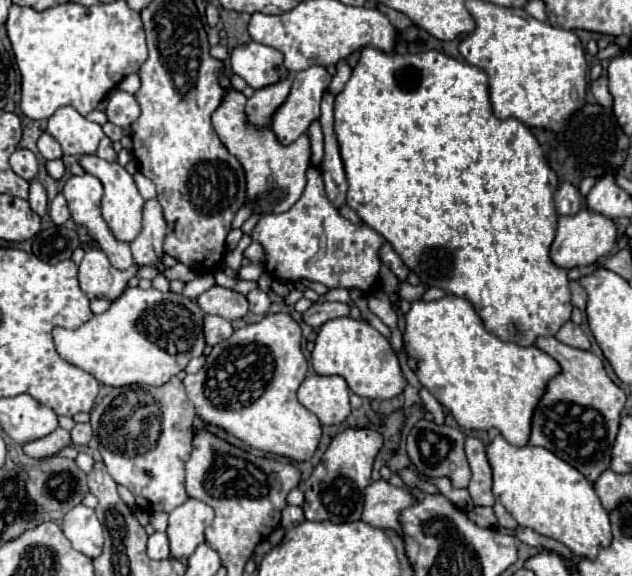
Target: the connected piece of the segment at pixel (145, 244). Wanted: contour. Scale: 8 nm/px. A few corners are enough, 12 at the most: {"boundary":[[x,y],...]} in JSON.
{"boundary":[[157,200],[143,208],[143,230],[131,242],[137,264],[163,270],[165,218]]}

